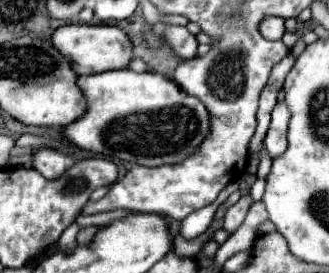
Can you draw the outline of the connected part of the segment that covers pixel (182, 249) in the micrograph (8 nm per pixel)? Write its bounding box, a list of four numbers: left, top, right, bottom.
[174,220,223,257]

